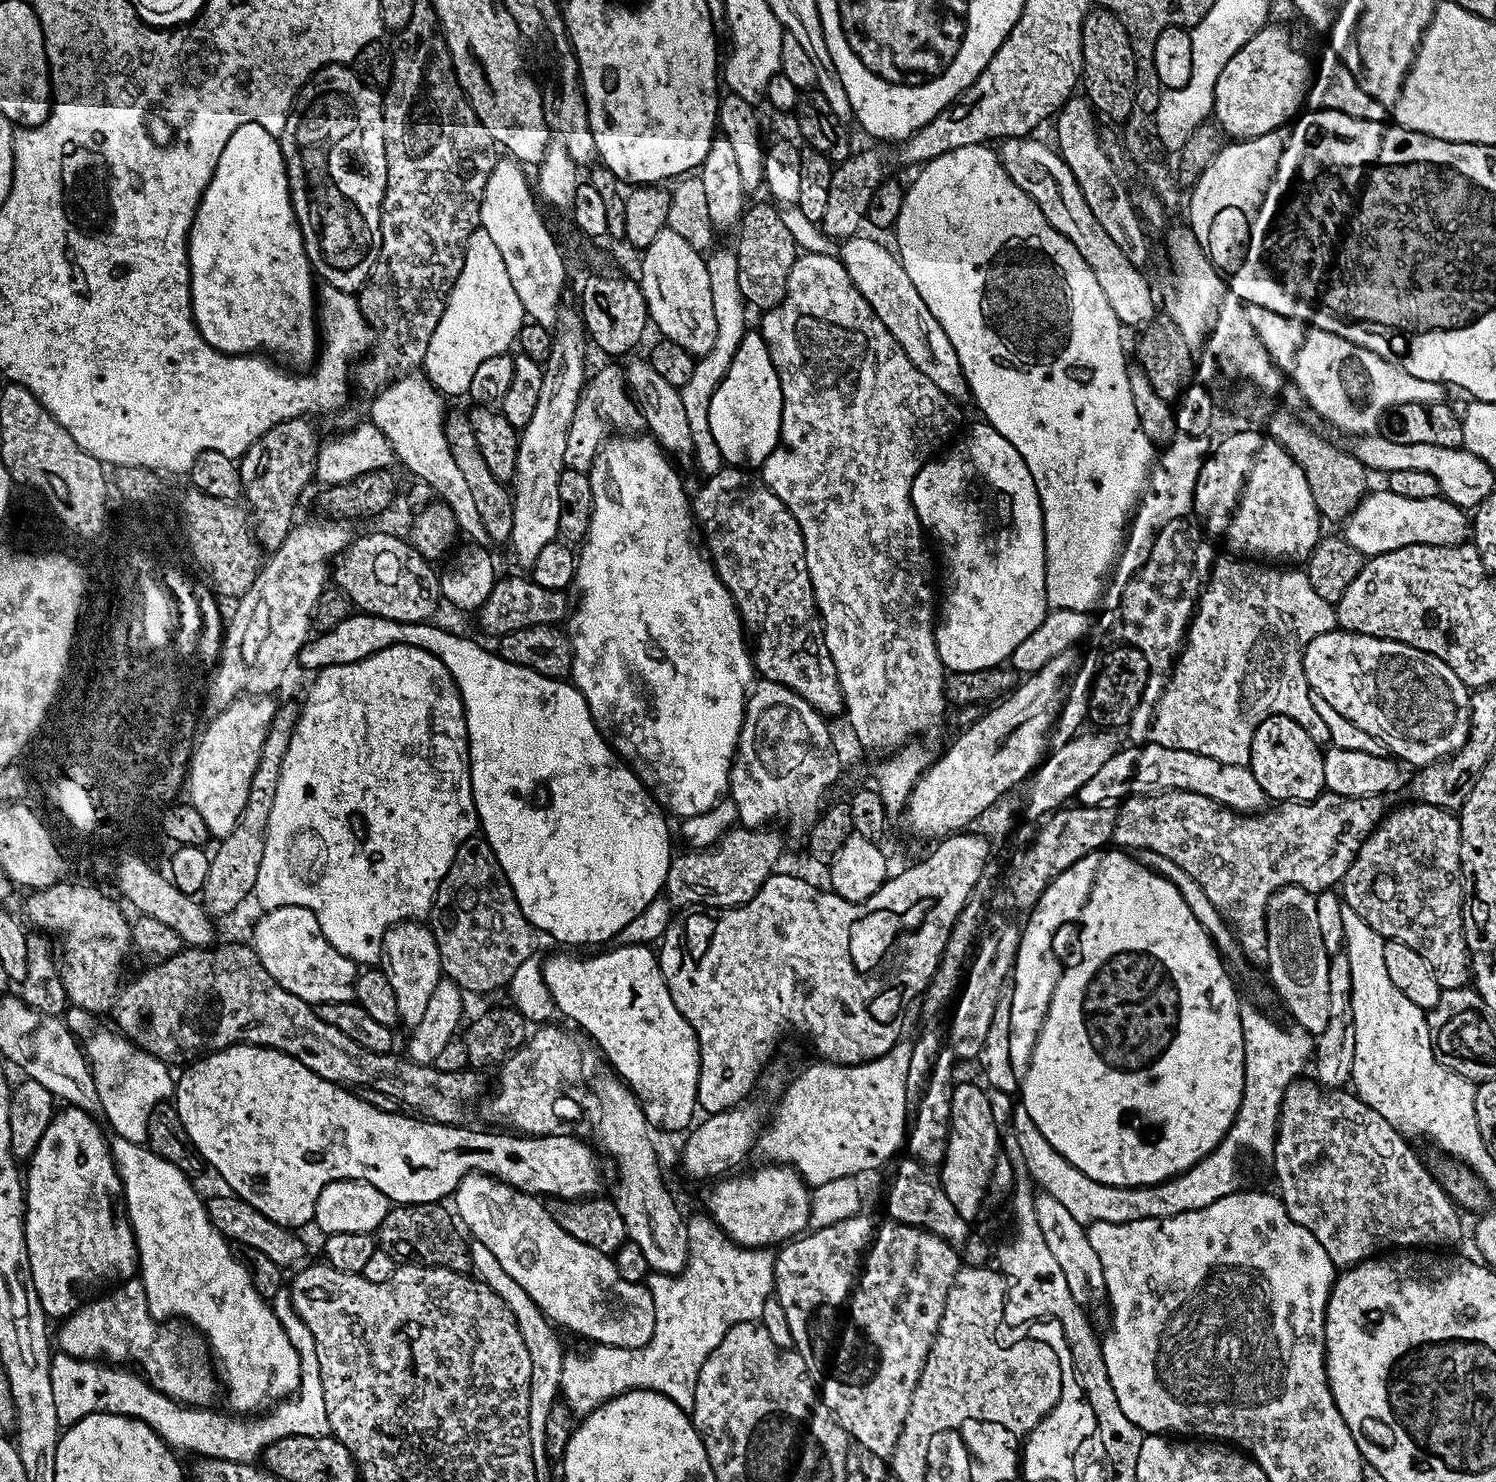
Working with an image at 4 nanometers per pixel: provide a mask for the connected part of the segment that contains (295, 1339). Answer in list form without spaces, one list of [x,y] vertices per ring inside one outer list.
[[[281,1290],[279,1294],[271,1297],[270,1307],[274,1310],[278,1322],[282,1322],[282,1330],[286,1330],[286,1338],[290,1338],[294,1350],[298,1350],[300,1385],[295,1390],[294,1398],[288,1398],[277,1403],[275,1407],[268,1410],[273,1410],[273,1412],[265,1411],[259,1419],[263,1424],[276,1424],[276,1437],[278,1439],[290,1435],[327,1436],[329,1430],[328,1419],[326,1418],[326,1398],[322,1394],[322,1374],[318,1366],[314,1334],[310,1334],[310,1326],[306,1326],[306,1322],[302,1322],[298,1310],[294,1310],[291,1291]]]

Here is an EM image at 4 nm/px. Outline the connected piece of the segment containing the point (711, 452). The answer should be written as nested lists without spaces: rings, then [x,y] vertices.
[[[731,247],[718,248],[707,257],[710,295],[714,297],[714,319],[718,322],[718,338],[714,338],[712,349],[705,356],[697,359],[694,374],[690,376],[690,381],[687,382],[686,386],[680,389],[682,404],[690,423],[694,460],[700,463],[700,468],[704,471],[704,474],[714,473],[723,465],[721,452],[710,434],[709,402],[718,382],[726,374],[728,364],[734,360],[734,350],[738,350],[738,342],[742,342],[746,331],[746,325],[744,325],[746,305],[742,290],[738,286],[738,262],[736,261],[735,251]]]

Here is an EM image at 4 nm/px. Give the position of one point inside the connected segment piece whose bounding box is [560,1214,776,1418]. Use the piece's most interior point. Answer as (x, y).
(723, 1283)

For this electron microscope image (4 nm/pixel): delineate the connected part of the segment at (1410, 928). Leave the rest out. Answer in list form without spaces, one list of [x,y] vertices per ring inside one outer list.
[[[1407,802],[1387,813],[1362,842],[1342,881],[1347,911],[1358,914],[1385,941],[1397,940],[1422,954],[1441,990],[1469,983],[1472,963],[1462,926],[1460,821],[1447,808]]]

